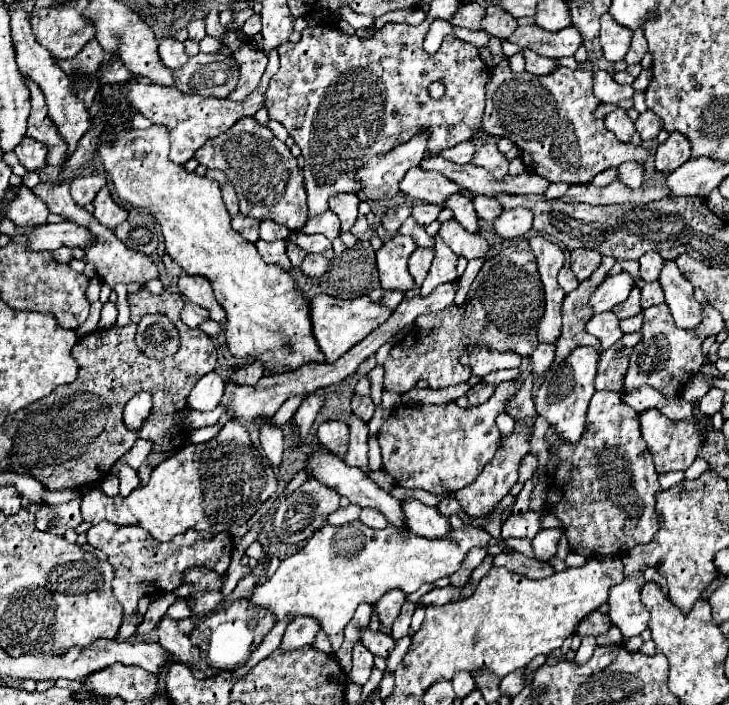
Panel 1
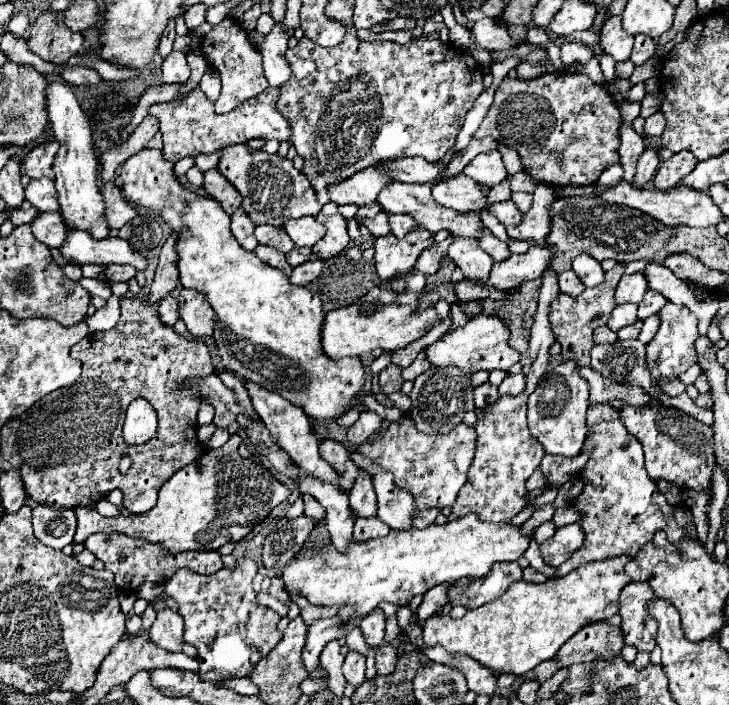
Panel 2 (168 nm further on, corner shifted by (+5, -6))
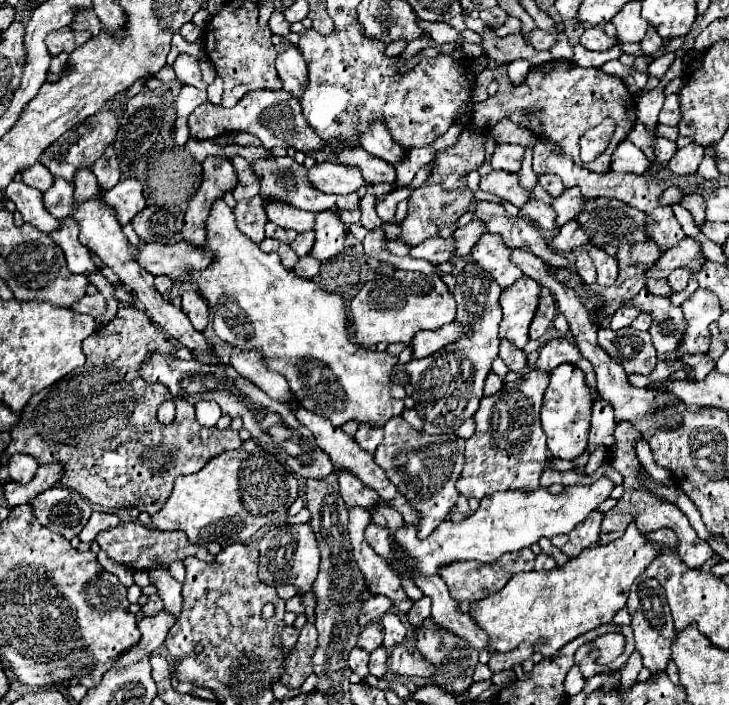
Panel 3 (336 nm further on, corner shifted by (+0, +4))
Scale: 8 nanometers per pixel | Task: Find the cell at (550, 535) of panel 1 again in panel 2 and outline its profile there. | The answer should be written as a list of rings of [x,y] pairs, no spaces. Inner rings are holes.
[[[567,524],[563,528],[557,528],[557,532],[553,534],[553,538],[549,538],[547,542],[543,542],[539,546],[539,550],[541,550],[541,556],[543,556],[543,560],[547,564],[559,566],[581,544],[583,544],[583,530],[579,528],[579,524]]]

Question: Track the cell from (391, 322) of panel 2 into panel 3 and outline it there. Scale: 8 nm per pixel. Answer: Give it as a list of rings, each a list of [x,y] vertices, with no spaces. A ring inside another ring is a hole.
[[[396,270],[392,276],[378,276],[364,284],[350,304],[352,338],[362,346],[380,342],[408,344],[418,330],[438,330],[456,316],[456,302],[438,274]]]

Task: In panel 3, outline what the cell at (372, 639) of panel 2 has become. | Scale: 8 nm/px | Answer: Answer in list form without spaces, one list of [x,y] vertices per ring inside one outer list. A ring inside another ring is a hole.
[[[372,622],[372,624],[368,624],[368,626],[362,630],[356,646],[362,648],[362,650],[366,650],[366,652],[374,652],[376,648],[382,646],[382,638],[384,638],[384,628],[382,628],[380,624]]]

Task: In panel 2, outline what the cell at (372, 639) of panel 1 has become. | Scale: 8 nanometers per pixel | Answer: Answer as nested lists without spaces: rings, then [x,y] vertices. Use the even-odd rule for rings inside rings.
[[[381,644],[381,654],[375,656],[375,668],[379,676],[391,674],[395,670],[395,662],[397,662],[397,650],[391,644]]]

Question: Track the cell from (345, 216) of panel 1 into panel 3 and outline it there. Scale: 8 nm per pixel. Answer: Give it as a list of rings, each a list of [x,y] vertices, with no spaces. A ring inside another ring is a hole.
[[[332,210],[316,214],[314,232],[316,232],[316,242],[310,250],[310,256],[318,258],[320,262],[326,262],[328,258],[342,252],[346,240],[346,228]]]

